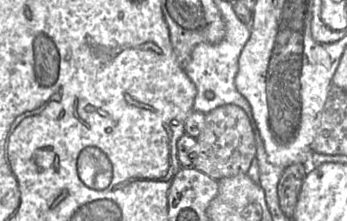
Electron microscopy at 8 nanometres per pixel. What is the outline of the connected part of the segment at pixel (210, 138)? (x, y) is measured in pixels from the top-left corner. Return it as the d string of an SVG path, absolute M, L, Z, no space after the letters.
M227 104L205 114L205 125L192 152L192 168L216 181L247 174L256 156L256 141L249 117L239 106Z

